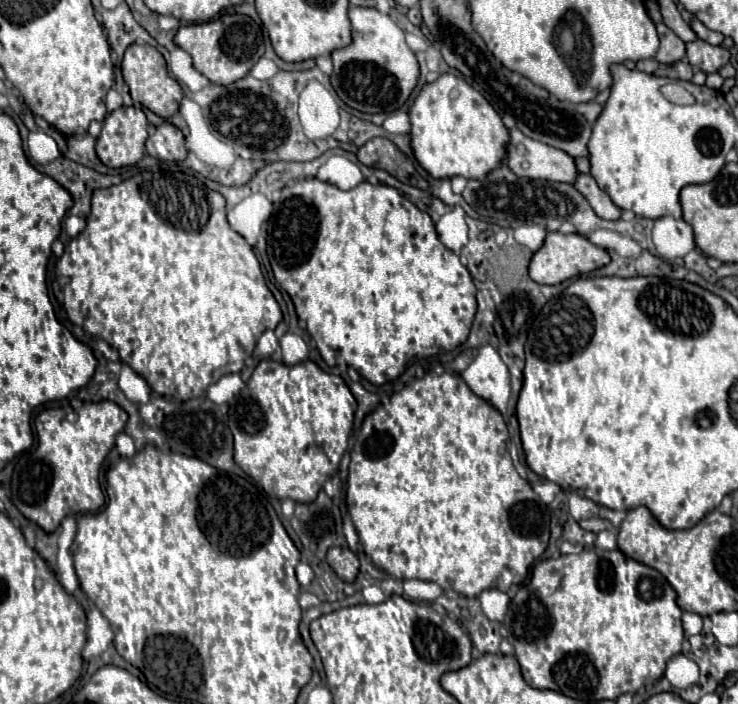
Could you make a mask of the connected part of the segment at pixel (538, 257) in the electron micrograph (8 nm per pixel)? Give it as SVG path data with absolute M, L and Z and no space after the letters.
M549 232L541 250L533 254L529 274L537 284L561 284L561 282L565 282L569 278L575 278L579 274L593 272L593 270L597 270L597 268L601 268L609 262L611 262L609 252L591 244L587 238L583 238L579 234L565 236L561 232Z

